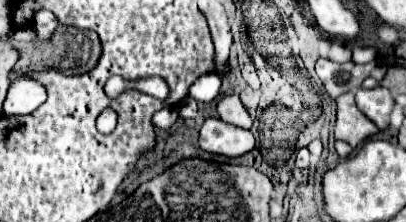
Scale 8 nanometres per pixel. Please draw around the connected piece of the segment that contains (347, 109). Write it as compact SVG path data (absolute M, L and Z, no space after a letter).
M353 92L341 94L335 100L335 104L337 104L337 124L335 124L337 140L343 140L353 148L357 148L363 140L379 132L379 128L357 108Z

